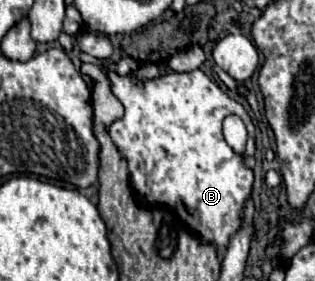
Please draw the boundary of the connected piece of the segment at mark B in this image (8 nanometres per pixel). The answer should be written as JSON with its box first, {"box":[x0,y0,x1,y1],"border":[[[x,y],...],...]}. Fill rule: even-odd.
{"box":[108,69,256,253],"border":[[[200,69],[188,71],[188,73],[164,73],[156,79],[136,79],[134,73],[118,75],[108,73],[112,93],[120,103],[124,105],[122,119],[114,121],[108,129],[114,145],[128,161],[128,183],[136,195],[136,199],[144,207],[156,207],[166,205],[174,209],[174,213],[180,217],[180,221],[186,225],[186,229],[196,235],[202,243],[214,245],[218,253],[222,253],[230,237],[240,229],[242,225],[242,213],[244,203],[250,199],[252,185],[254,185],[254,171],[244,167],[242,155],[236,155],[230,145],[222,137],[222,121],[226,115],[236,113],[248,127],[248,143],[244,155],[254,155],[256,151],[256,139],[254,139],[254,125],[246,109],[230,99],[210,77],[206,77]]]}

